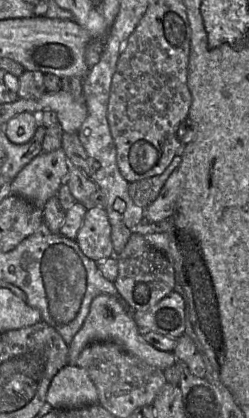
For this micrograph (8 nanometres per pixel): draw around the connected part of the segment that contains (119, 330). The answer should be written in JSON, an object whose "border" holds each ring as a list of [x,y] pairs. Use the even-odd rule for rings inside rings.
{"border":[[[100,294],[92,300],[89,313],[81,329],[69,346],[68,364],[76,365],[75,362],[83,349],[95,342],[114,342],[128,353],[162,371],[174,366],[177,361],[173,352],[160,351],[144,340],[135,322],[134,313],[118,295]]]}

